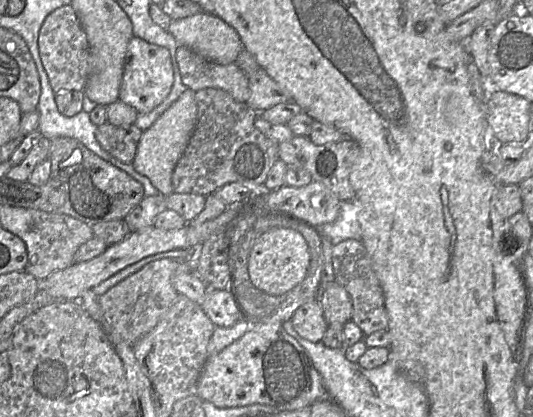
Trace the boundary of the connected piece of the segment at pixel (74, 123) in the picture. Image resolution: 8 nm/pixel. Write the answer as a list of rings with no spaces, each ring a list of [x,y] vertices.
[[[41,62],[41,65],[36,65],[36,67],[37,67],[37,71],[40,78],[40,84],[41,84],[41,94],[40,94],[40,98],[37,106],[37,111],[39,113],[38,130],[41,132],[42,136],[47,137],[49,139],[53,139],[57,137],[69,137],[69,138],[74,138],[78,140],[94,154],[96,154],[103,160],[109,162],[110,164],[114,165],[115,167],[119,168],[120,170],[126,172],[132,178],[140,182],[145,188],[145,193],[147,197],[159,195],[160,194],[159,191],[152,185],[151,181],[147,177],[139,174],[134,169],[132,164],[125,164],[115,159],[101,147],[97,139],[98,127],[91,122],[89,113],[82,110],[80,113],[78,113],[75,116],[67,117],[59,112],[55,102],[56,94],[50,85],[48,75],[42,65],[42,62]]]

